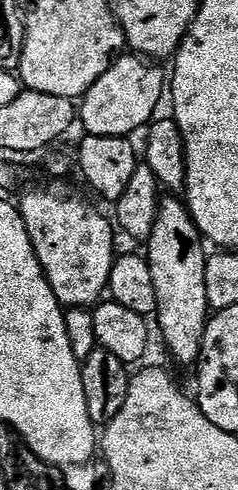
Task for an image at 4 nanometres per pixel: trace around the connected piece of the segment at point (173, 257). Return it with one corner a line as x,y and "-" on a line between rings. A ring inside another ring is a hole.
166,196
158,203
158,216
153,236
148,240
150,246
144,250
144,257
152,268
152,281
156,283
156,330
162,333
170,354
182,366
193,367
202,356
202,341
206,324
211,317
212,309
208,300
207,285
205,284
205,268
208,257
208,246
204,241
198,225
192,220
190,210
185,201
178,196

